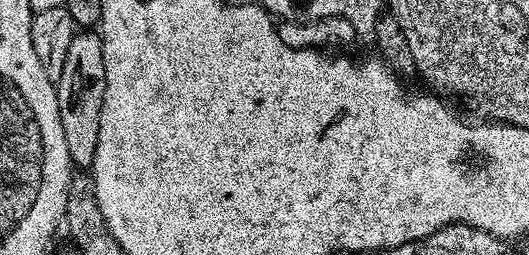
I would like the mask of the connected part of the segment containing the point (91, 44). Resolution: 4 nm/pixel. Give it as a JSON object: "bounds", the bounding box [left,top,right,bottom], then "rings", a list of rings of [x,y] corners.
{"bounds":[55,31,106,169],"rings":[[[77,31],[66,50],[66,62],[62,62],[62,74],[55,86],[58,118],[62,118],[62,134],[66,134],[66,150],[70,150],[70,158],[77,169],[91,169],[98,144],[98,118],[102,118],[102,98],[106,94],[102,40],[95,31]]]}

